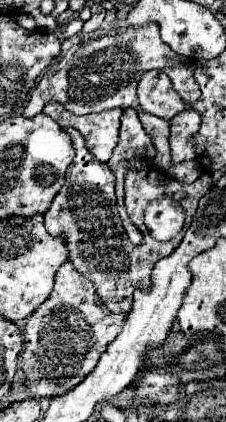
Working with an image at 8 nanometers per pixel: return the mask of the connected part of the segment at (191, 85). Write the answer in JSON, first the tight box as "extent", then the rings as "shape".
{"extent":[22,23,200,169],"shape":[[[144,23],[140,27],[128,27],[126,33],[118,35],[118,37],[100,37],[100,39],[86,39],[80,43],[82,47],[70,57],[64,55],[60,61],[56,61],[52,65],[50,75],[42,75],[38,85],[32,91],[32,97],[28,101],[28,105],[24,107],[22,115],[24,117],[34,117],[42,111],[42,105],[50,99],[60,101],[70,113],[74,115],[88,115],[88,113],[100,113],[112,107],[122,107],[122,109],[136,109],[138,117],[146,129],[146,133],[152,137],[154,145],[156,145],[156,157],[154,157],[154,165],[160,169],[170,169],[170,145],[168,145],[168,137],[170,137],[170,125],[166,121],[160,121],[158,117],[140,111],[138,99],[136,99],[136,85],[142,77],[142,73],[150,71],[150,69],[158,69],[164,71],[170,79],[172,85],[176,89],[176,93],[180,93],[182,101],[192,105],[200,99],[200,89],[198,83],[194,81],[194,61],[190,61],[188,57],[178,57],[178,53],[174,53],[162,39],[160,39],[160,31],[156,23]]]}

